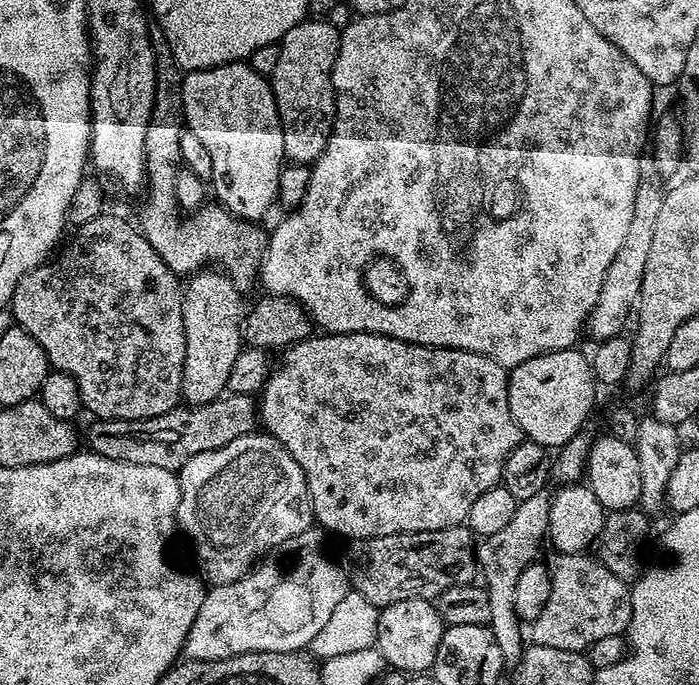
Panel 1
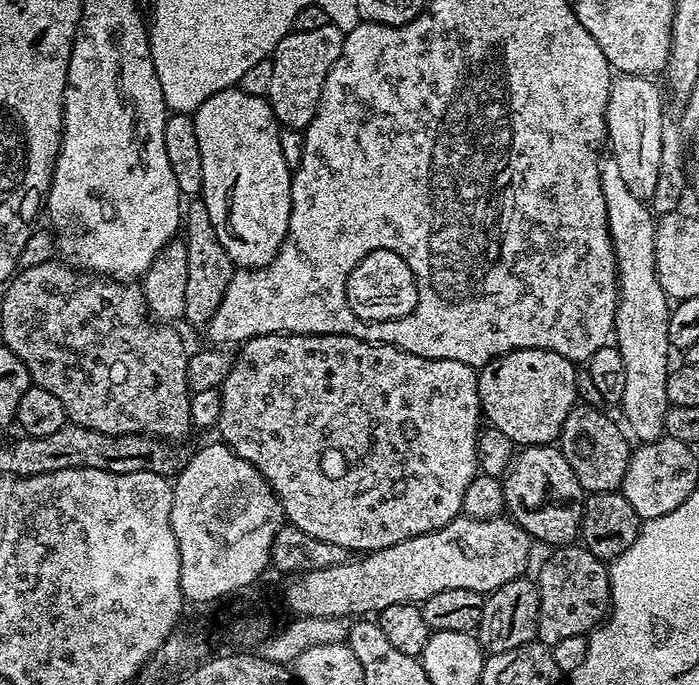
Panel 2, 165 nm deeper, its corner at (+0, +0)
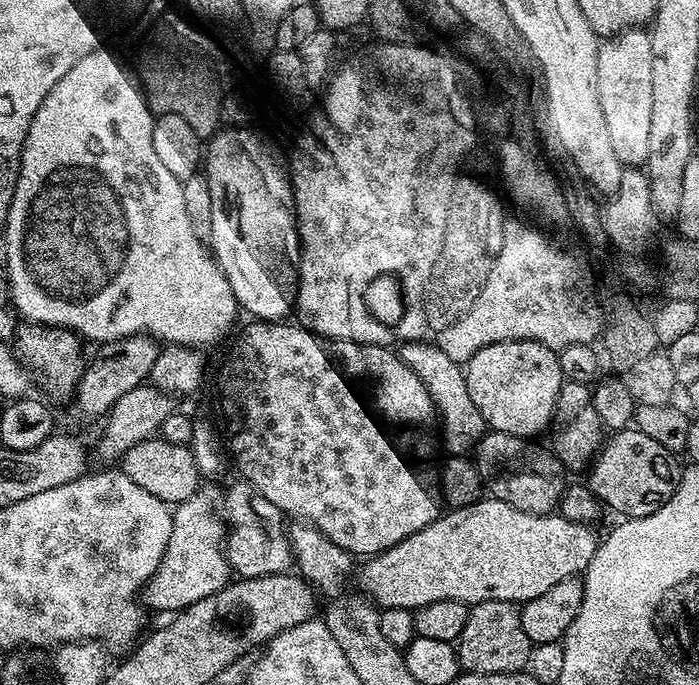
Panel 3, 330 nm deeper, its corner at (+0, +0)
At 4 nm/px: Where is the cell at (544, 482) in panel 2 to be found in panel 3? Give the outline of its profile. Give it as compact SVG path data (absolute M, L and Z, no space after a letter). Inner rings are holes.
M491 430L485 431L484 436L480 440L480 443L476 446L476 451L474 453L474 459L476 462L476 469L480 472L480 477L484 479L484 487L487 489L489 493L495 499L501 500L502 502L506 502L510 506L514 506L518 510L522 510L523 512L529 512L530 514L548 514L553 511L560 503L560 495L564 493L566 487L566 479L564 480L564 476L566 477L566 469L563 464L560 463L559 460L556 459L555 455L547 447L539 448L536 445L536 442L533 442L531 439L522 437L522 436L511 436L510 434L506 434L505 432L494 432Z

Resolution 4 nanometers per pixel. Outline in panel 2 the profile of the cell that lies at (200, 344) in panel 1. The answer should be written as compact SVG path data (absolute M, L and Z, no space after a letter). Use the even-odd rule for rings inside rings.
M192 198L187 201L182 212L182 232L186 246L186 306L183 319L204 326L214 310L218 310L222 294L226 294L226 286L230 286L234 265L226 250L222 250L222 242L218 242L214 222L210 222L210 213L206 211L203 199Z

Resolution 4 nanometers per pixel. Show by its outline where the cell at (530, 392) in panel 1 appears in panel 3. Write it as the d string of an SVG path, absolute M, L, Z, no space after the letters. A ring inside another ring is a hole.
M529 340L491 344L469 358L464 377L474 406L491 431L536 438L551 425L562 383L560 358L551 348Z

